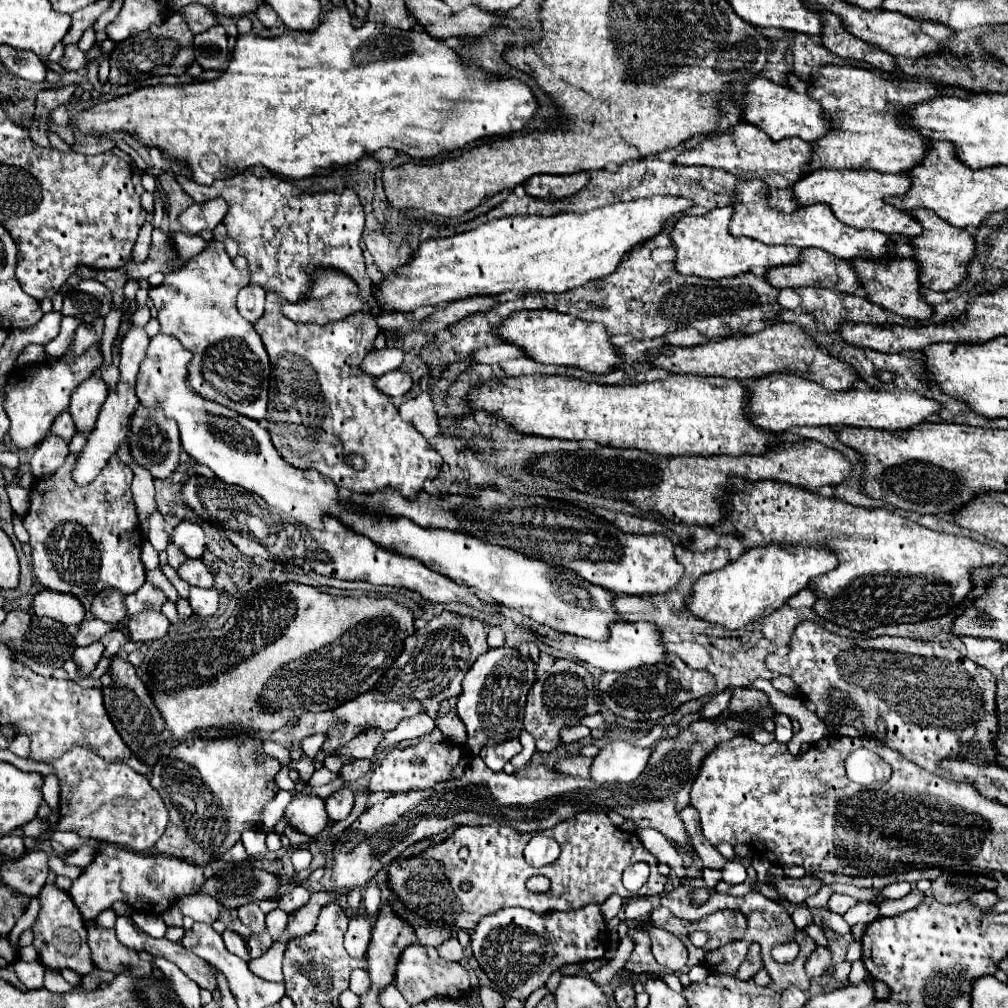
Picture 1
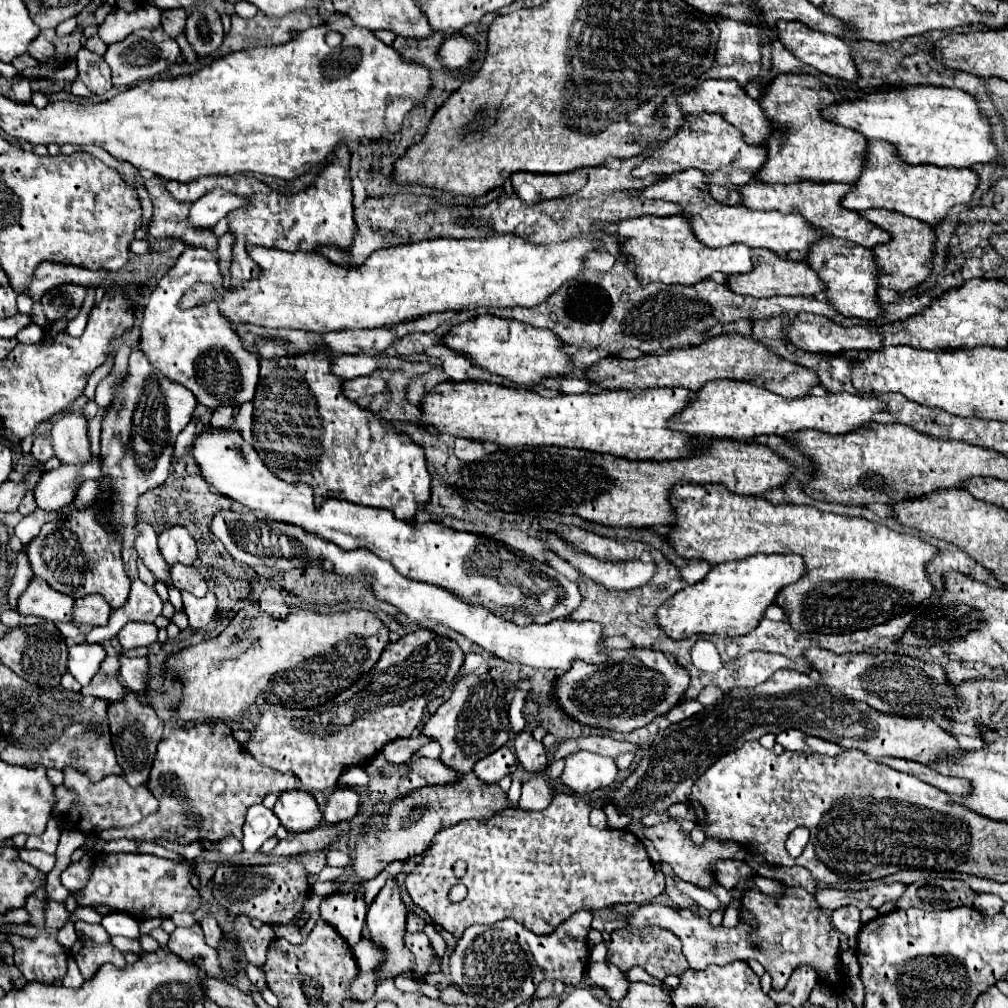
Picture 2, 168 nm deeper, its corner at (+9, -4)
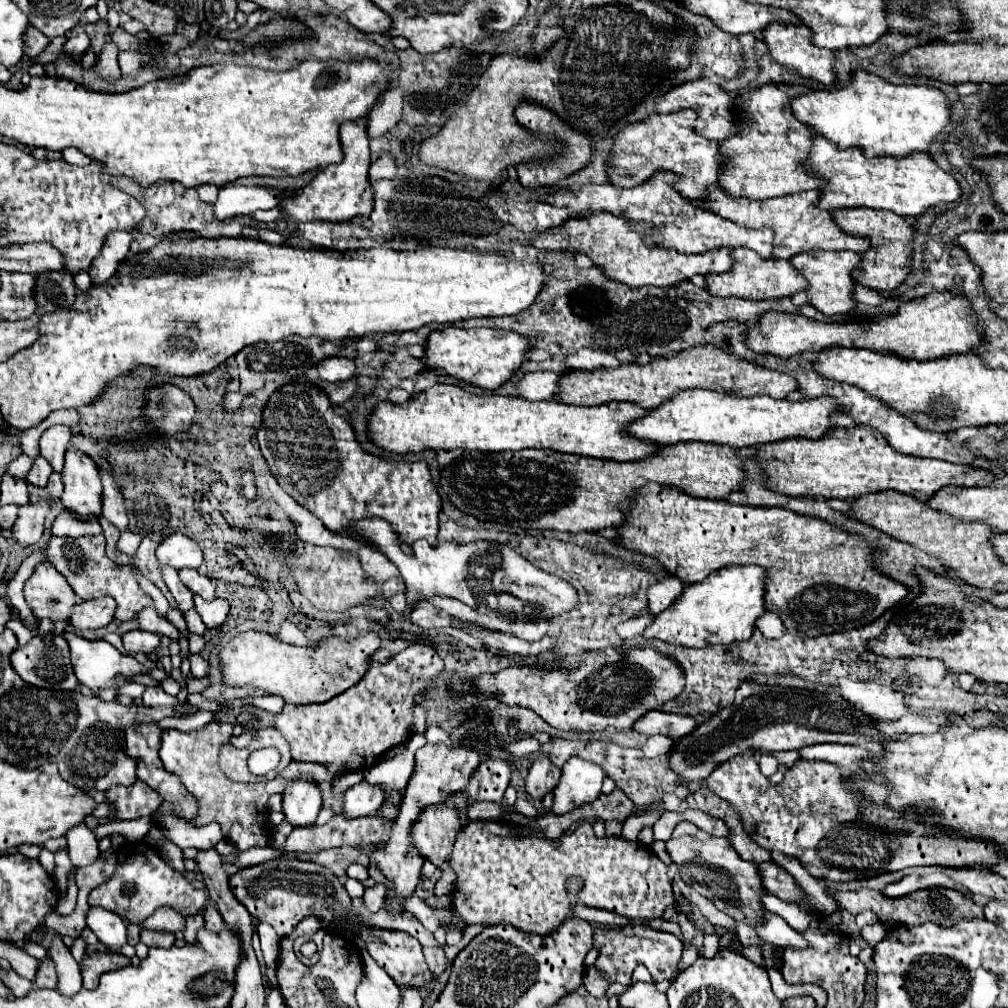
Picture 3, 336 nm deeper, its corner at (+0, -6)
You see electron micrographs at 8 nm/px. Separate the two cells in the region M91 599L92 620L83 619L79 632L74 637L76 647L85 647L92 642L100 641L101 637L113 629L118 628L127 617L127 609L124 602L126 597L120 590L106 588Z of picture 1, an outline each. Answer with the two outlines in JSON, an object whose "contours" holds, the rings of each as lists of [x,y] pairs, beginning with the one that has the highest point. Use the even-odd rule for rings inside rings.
{"contours":[[[[106,588],[91,599],[91,613],[98,620],[106,624],[121,626],[123,619],[127,617],[127,609],[124,602],[126,597],[120,590]]],[[[97,618],[92,620],[83,619],[80,626],[79,632],[74,637],[76,647],[85,647],[92,644],[92,642],[100,641],[101,637],[109,633],[109,631],[118,628],[116,625],[106,624],[106,622],[102,622]]]]}

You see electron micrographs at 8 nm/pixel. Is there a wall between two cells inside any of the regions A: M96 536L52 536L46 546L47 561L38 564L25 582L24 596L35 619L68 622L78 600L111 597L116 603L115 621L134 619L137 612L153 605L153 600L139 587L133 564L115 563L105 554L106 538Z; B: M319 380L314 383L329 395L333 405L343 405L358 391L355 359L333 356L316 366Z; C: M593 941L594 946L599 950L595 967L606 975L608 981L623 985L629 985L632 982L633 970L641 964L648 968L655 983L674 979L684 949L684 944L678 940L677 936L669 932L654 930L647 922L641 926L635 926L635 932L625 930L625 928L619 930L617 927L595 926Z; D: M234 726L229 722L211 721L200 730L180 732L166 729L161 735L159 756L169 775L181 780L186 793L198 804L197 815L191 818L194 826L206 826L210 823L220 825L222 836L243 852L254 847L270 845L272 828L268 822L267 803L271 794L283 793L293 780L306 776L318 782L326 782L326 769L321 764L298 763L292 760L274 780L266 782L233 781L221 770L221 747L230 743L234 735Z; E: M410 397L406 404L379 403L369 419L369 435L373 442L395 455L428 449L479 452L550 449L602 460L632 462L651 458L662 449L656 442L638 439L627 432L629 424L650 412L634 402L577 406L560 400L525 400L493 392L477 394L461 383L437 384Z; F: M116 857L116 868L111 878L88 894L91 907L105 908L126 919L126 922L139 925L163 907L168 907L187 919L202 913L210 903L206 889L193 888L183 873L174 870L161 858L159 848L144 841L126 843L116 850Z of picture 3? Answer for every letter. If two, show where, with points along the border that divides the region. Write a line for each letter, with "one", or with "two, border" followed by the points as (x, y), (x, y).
A: two, border (47, 561), (64, 577), (66, 583), (79, 599)
B: two, border (354, 377), (339, 381), (319, 379)
C: one
D: one
E: one
F: one

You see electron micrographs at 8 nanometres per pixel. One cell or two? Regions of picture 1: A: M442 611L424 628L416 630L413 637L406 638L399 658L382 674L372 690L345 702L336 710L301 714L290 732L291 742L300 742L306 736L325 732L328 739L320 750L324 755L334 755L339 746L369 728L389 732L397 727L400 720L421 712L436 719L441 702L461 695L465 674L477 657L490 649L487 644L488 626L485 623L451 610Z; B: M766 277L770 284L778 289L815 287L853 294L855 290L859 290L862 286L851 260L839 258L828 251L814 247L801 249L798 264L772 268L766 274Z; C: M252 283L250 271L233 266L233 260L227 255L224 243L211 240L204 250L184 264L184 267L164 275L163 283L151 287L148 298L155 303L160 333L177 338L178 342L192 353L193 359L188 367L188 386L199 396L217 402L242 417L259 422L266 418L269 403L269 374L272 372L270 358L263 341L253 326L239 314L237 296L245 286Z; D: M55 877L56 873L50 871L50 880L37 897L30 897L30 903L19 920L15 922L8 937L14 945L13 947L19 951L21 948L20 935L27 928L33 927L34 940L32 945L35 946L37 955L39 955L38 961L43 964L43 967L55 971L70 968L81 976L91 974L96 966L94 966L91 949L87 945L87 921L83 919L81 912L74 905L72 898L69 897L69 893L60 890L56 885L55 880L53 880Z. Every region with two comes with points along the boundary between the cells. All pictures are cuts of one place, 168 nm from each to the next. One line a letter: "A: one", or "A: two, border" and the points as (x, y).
A: one
B: one
C: one
D: two, border (38, 896), (40, 909), (32, 926)

